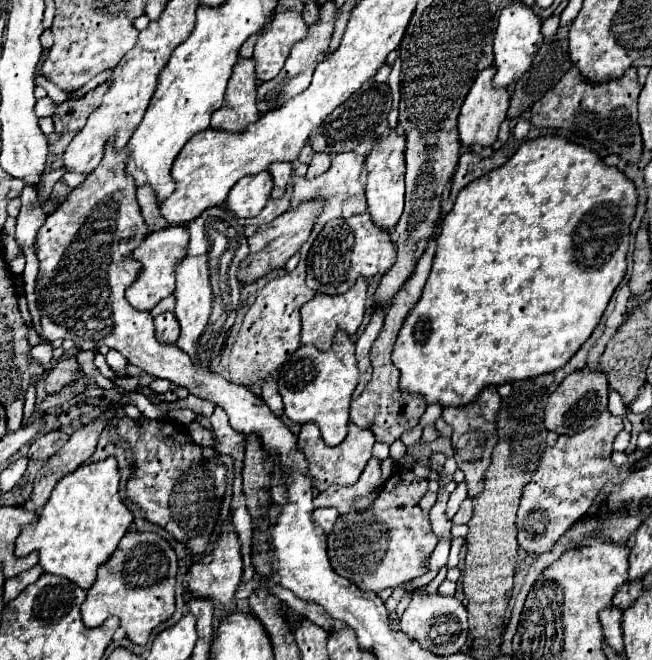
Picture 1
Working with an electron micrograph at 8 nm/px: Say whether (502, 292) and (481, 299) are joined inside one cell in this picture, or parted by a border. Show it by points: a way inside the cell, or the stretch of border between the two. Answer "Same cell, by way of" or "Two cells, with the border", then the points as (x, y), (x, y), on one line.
Same cell, by way of (491, 294)

